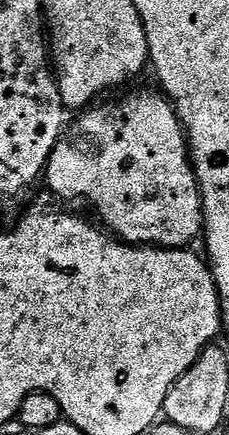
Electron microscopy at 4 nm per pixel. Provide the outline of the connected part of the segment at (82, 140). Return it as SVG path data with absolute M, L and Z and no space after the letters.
M154 90L154 92L133 92L130 96L121 96L118 100L107 101L106 104L101 103L94 103L84 109L78 115L81 117L78 118L73 133L71 133L71 128L67 138L63 138L57 143L48 164L45 166L43 184L46 184L55 195L62 196L65 200L85 199L97 211L98 217L96 216L96 219L118 240L123 240L127 244L147 244L155 248L188 248L192 239L202 235L205 215L201 205L197 171L193 169L193 161L189 155L189 142L185 138L185 129L181 127L181 120L177 117L177 110L174 108L172 100L160 91Z

